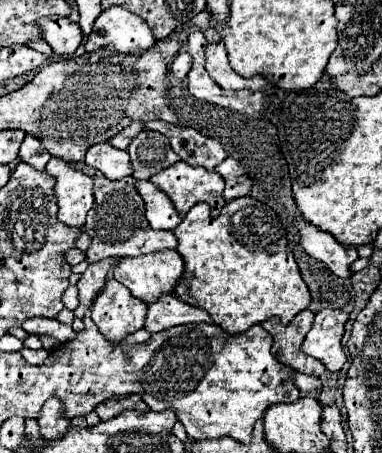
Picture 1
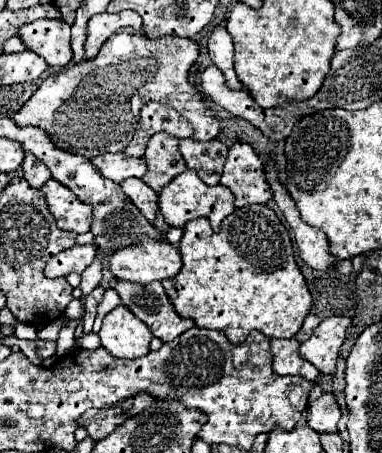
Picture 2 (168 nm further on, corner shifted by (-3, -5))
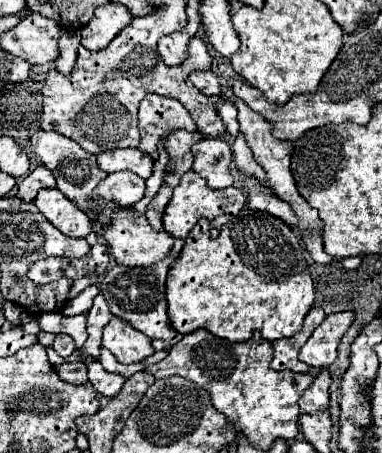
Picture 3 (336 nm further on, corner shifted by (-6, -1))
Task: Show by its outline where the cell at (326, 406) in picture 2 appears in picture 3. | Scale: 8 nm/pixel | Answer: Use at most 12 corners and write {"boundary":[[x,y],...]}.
{"boundary":[[322,368],[300,396],[302,412],[328,408],[330,372]]}

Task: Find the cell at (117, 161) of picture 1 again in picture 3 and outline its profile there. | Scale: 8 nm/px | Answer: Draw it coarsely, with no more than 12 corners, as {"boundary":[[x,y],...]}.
{"boundary":[[116,148],[98,154],[108,174],[130,170],[146,180],[154,160],[138,148]]}

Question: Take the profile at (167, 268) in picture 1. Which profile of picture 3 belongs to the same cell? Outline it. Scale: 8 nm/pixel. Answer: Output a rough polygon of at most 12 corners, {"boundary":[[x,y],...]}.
{"boundary":[[114,210],[102,236],[124,266],[160,262],[174,244],[144,214]]}

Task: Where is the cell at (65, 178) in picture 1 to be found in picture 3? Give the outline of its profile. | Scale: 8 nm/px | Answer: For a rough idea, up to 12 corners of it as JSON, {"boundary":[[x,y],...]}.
{"boundary":[[58,188],[40,190],[38,212],[62,234],[86,238],[88,216]]}

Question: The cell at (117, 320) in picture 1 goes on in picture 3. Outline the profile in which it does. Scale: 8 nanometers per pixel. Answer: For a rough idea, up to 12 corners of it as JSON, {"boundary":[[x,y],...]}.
{"boundary":[[120,318],[106,324],[102,346],[122,364],[154,354],[152,340]]}

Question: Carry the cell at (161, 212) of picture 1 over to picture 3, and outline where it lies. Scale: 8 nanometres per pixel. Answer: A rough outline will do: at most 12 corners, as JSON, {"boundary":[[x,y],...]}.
{"boundary":[[132,172],[108,174],[90,194],[120,206],[144,198],[144,180]]}

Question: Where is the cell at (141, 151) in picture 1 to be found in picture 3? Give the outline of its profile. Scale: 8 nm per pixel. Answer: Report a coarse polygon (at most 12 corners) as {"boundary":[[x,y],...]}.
{"boundary":[[176,130],[168,136],[166,182],[176,188],[192,168],[192,146],[200,132]]}

